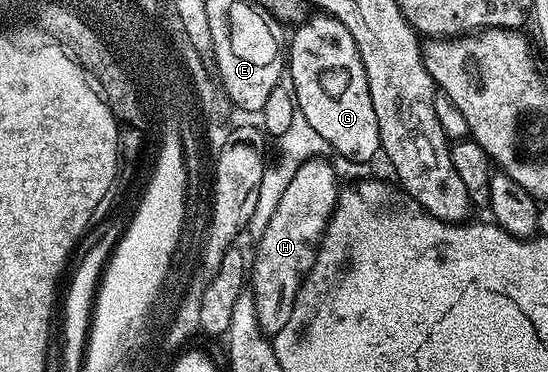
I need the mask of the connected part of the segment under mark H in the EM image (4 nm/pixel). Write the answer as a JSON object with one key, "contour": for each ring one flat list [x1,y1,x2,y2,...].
{"contour":[[317,158,307,160,298,168,283,191,266,230,260,240,255,241,256,253,250,256,250,295,256,307,258,326,269,338,281,335,287,329,284,327,293,323,292,311,300,285,305,283,306,274,316,264,324,229,328,227,328,219,336,208,338,183,336,172,328,162]]}

